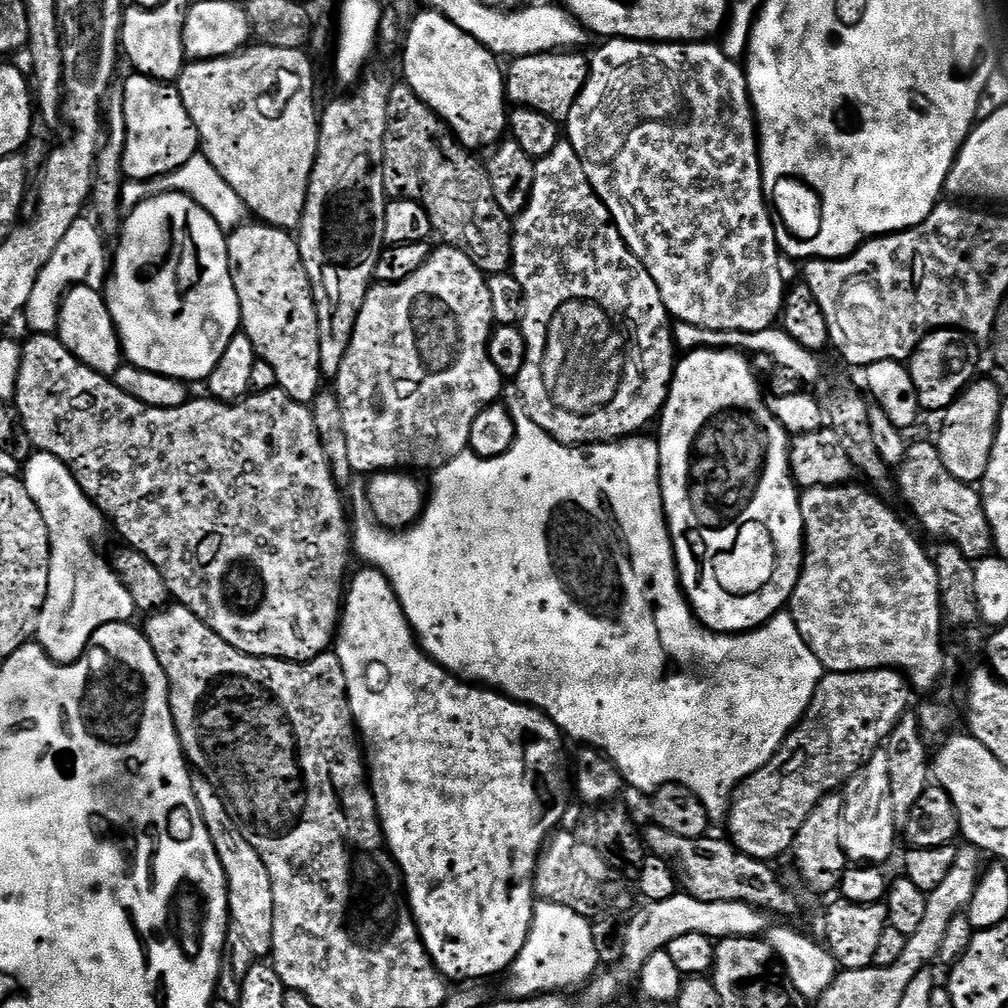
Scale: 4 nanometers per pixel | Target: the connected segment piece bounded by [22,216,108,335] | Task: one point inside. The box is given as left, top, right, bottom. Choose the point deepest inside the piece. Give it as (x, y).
(79, 258)

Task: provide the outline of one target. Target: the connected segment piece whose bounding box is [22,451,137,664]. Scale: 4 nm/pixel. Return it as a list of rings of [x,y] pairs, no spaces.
[[[38,451],[31,455],[25,464],[23,461],[22,479],[30,498],[34,498],[34,506],[42,514],[42,522],[46,522],[50,542],[50,582],[34,640],[55,664],[73,664],[88,649],[90,638],[96,631],[107,624],[129,623],[137,615],[137,610],[134,598],[130,598],[130,590],[126,590],[111,563],[103,560],[99,550],[92,545],[106,529],[104,515],[96,509],[72,477],[71,470],[57,456]]]

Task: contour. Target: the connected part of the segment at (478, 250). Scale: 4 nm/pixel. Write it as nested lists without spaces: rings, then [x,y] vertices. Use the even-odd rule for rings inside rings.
[[[403,82],[393,83],[388,103],[384,161],[380,167],[385,197],[419,202],[430,218],[433,233],[437,237],[440,235],[445,245],[462,250],[489,277],[499,276],[507,273],[512,266],[513,221],[504,213],[502,206],[494,202],[494,190],[490,190],[487,171],[481,161],[479,164],[472,156],[475,155],[452,135],[452,129],[424,105],[412,88]]]

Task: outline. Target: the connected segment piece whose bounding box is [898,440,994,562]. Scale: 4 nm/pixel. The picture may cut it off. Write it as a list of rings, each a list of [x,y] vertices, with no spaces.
[[[924,440],[909,443],[908,452],[898,466],[898,496],[930,535],[937,536],[937,541],[958,546],[968,560],[982,560],[993,551],[992,528],[988,525],[981,493],[973,485],[958,482],[942,466],[935,443],[927,444]]]

